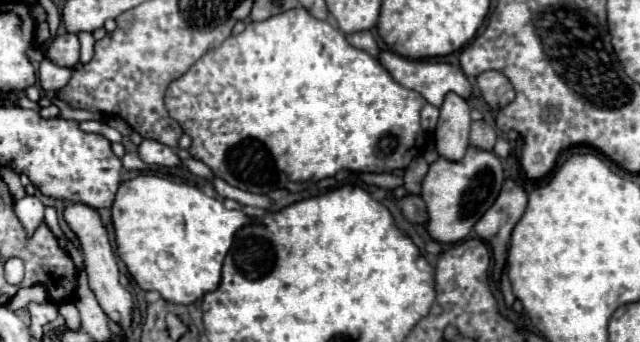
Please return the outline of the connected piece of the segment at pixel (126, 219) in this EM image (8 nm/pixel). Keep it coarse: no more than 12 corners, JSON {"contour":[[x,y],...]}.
{"contour":[[168,176],[122,183],[118,255],[144,291],[216,291],[242,209]]}

